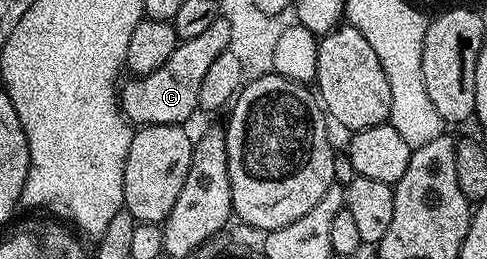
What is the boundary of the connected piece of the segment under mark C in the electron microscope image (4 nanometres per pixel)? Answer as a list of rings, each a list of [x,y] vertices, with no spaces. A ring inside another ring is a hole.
[[[221,17],[202,33],[202,37],[183,40],[177,46],[176,52],[154,73],[141,75],[139,78],[129,78],[129,83],[119,88],[118,98],[120,109],[125,119],[133,125],[177,125],[187,124],[192,114],[197,114],[200,105],[200,90],[202,77],[210,70],[210,65],[218,61],[218,57],[229,50],[231,29],[227,21]]]

